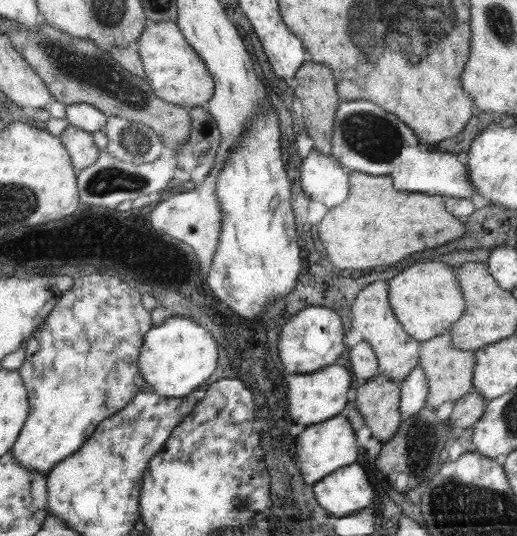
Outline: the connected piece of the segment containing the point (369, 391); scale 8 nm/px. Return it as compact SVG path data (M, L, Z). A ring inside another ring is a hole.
M383 374L358 383L355 407L363 417L364 425L369 427L371 437L380 443L389 440L402 422L400 397L401 389Z

